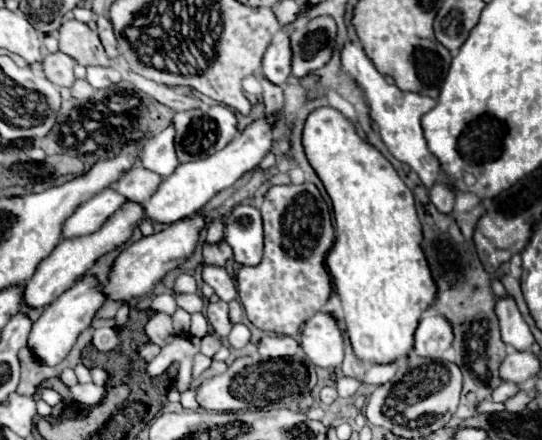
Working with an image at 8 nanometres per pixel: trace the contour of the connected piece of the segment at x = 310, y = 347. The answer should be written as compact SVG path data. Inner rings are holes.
M317 312L301 330L301 346L307 358L321 368L343 362L343 332L331 312Z

